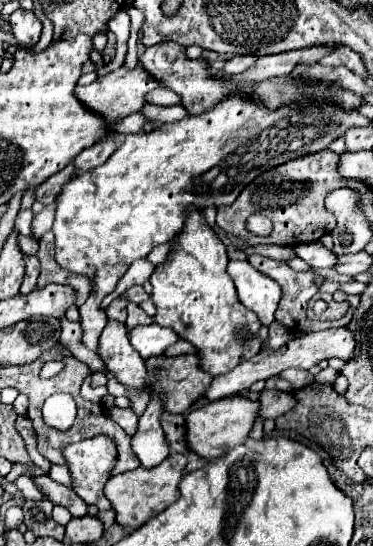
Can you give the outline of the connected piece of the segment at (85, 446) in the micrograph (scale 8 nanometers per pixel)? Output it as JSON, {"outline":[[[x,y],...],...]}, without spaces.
{"outline":[[[94,436],[94,438],[88,438],[88,440],[82,440],[82,442],[76,442],[76,444],[70,444],[66,450],[64,450],[64,456],[68,460],[68,470],[72,472],[72,478],[74,478],[74,490],[76,494],[86,502],[86,504],[94,504],[98,506],[100,510],[110,510],[112,504],[110,500],[104,496],[104,486],[110,478],[110,472],[112,468],[116,466],[118,462],[118,448],[116,448],[116,442],[110,438],[110,436]]]}

